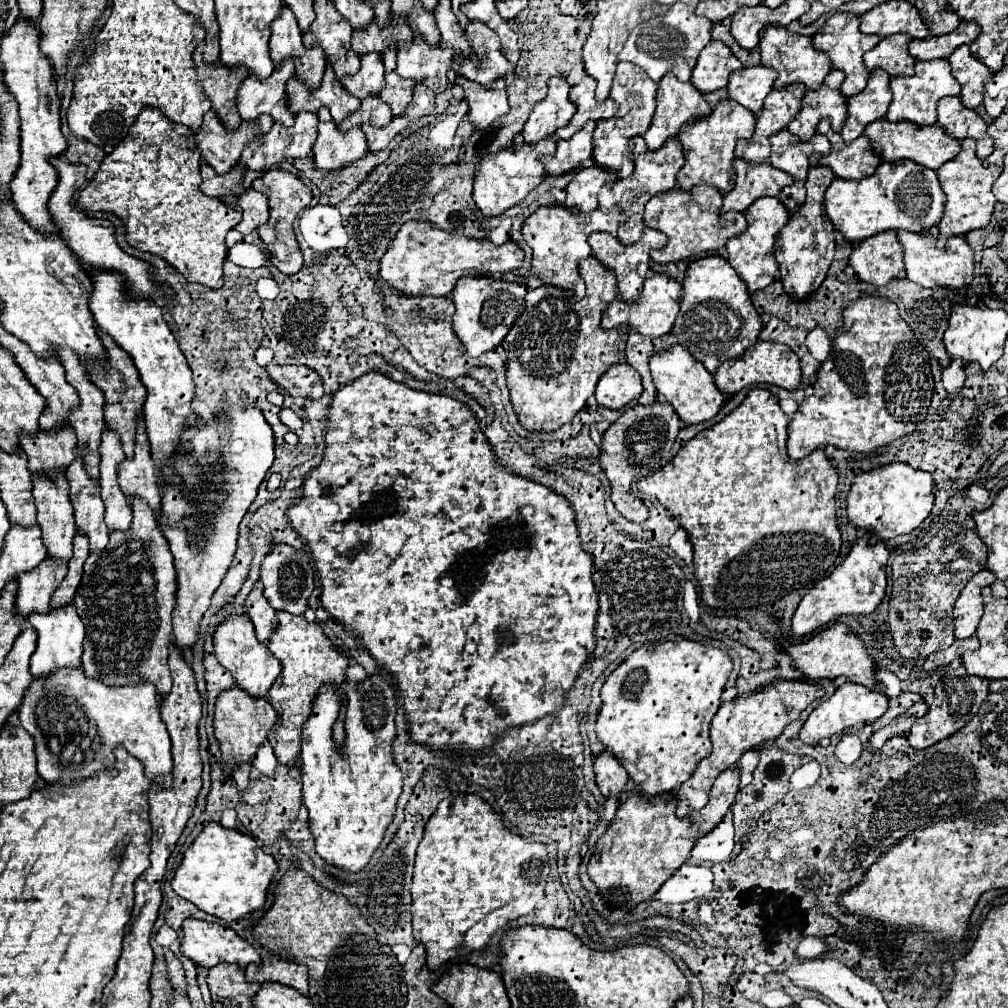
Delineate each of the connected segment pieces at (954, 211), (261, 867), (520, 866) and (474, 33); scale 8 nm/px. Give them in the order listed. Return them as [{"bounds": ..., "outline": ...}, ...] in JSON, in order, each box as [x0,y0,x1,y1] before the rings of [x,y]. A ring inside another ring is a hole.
[{"bounds":[937,137,1001,249],"outline":[[[971,137],[961,141],[961,151],[955,159],[947,161],[943,167],[937,169],[941,189],[947,197],[945,215],[939,223],[939,239],[937,239],[939,249],[943,249],[945,241],[953,235],[967,235],[973,229],[983,229],[989,225],[993,205],[995,205],[995,195],[991,193],[991,185],[995,183],[999,173],[1001,173],[1001,167],[995,167],[995,165],[983,167],[983,163],[975,155],[975,139]]]},{"bounds":[171,823,277,923],"outline":[[[207,823],[191,847],[185,851],[181,865],[171,881],[173,891],[195,903],[201,911],[231,923],[263,907],[267,887],[277,873],[275,859],[249,835],[237,829],[225,829],[219,823]]]},{"bounds":[411,795,549,969],"outline":[[[461,795],[445,799],[425,825],[423,839],[415,855],[415,871],[411,885],[411,919],[413,935],[427,949],[429,969],[437,969],[457,955],[479,951],[505,925],[535,909],[537,901],[545,897],[545,881],[549,875],[547,847],[511,833],[499,813],[479,795]]]},{"bounds":[463,23,513,83],"outline":[[[473,23],[465,29],[471,47],[477,53],[479,65],[463,65],[463,75],[465,71],[469,73],[467,77],[477,81],[477,83],[493,83],[497,77],[513,71],[513,65],[503,57],[501,49],[499,49],[499,39],[495,37],[495,33],[491,33],[485,25],[481,23]]]}]

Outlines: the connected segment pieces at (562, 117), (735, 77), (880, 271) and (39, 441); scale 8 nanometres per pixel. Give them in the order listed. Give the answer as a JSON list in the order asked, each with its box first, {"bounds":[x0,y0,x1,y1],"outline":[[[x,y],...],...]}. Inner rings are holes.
[{"bounds":[523,77,575,143],"outline":[[[553,77],[547,85],[547,97],[533,107],[523,127],[525,143],[537,143],[539,139],[553,135],[559,127],[567,125],[575,113],[575,103],[569,101],[569,81],[565,77]]]},{"bounds":[729,65,775,113],"outline":[[[763,65],[743,67],[729,77],[729,97],[735,99],[739,105],[751,109],[753,113],[759,113],[763,107],[765,97],[773,89],[775,71],[767,69]]]},{"bounds":[849,231,903,285],"outline":[[[883,231],[863,239],[855,245],[849,263],[861,281],[887,285],[903,271],[903,247],[899,245],[897,231]]]},{"bounds":[23,425,75,477],"outline":[[[71,425],[67,429],[59,429],[59,433],[43,433],[31,441],[31,437],[23,439],[23,451],[29,457],[31,473],[49,473],[55,477],[57,471],[65,471],[75,459],[75,431]]]}]

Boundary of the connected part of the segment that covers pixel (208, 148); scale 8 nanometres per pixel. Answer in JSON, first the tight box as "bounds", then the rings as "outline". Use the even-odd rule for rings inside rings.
{"bounds":[195,109,273,173],"outline":[[[209,109],[203,117],[203,129],[195,133],[195,145],[199,145],[201,157],[215,169],[215,173],[227,173],[241,157],[243,147],[251,139],[259,139],[273,125],[271,117],[259,117],[255,121],[243,121],[239,129],[225,129],[215,113]]]}

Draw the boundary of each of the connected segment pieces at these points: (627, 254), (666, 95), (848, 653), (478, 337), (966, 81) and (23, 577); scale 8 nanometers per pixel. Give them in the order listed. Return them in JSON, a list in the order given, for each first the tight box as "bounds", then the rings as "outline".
[{"bounds":[589,227,667,301],"outline":[[[645,227],[641,241],[637,241],[635,245],[623,245],[617,237],[613,237],[609,233],[601,233],[601,231],[589,235],[589,245],[593,247],[593,255],[601,263],[609,265],[609,269],[615,271],[617,285],[619,285],[619,295],[625,301],[635,301],[641,295],[643,281],[645,281],[645,277],[649,273],[649,251],[655,249],[655,247],[663,247],[665,243],[667,243],[665,233],[659,233],[657,229],[651,229],[651,227]]]},{"bounds":[643,73,713,149],"outline":[[[665,73],[663,79],[659,81],[659,89],[657,89],[657,109],[651,121],[651,127],[647,129],[647,133],[643,135],[647,141],[649,149],[659,149],[663,147],[663,143],[669,137],[675,137],[681,129],[683,123],[691,121],[691,119],[699,119],[699,117],[707,117],[707,113],[711,113],[713,109],[709,107],[709,103],[705,101],[703,93],[699,93],[699,89],[695,89],[695,85],[691,85],[689,81],[683,83],[679,79],[675,79],[673,73]]]},{"bounds":[783,623,877,687],"outline":[[[835,623],[827,629],[823,629],[821,633],[817,633],[815,637],[811,637],[809,641],[805,643],[783,643],[783,651],[791,657],[793,661],[793,667],[809,677],[809,679],[837,679],[837,677],[847,677],[849,681],[853,683],[861,683],[861,685],[869,685],[869,687],[875,687],[877,685],[877,679],[875,679],[875,663],[873,659],[867,655],[865,647],[863,647],[863,641],[851,633],[851,631],[845,631],[845,623]]]},{"bounds":[451,275,527,357],"outline":[[[463,275],[453,293],[451,299],[457,307],[455,317],[453,317],[453,331],[461,339],[461,343],[467,347],[469,357],[479,357],[485,351],[495,349],[505,333],[511,329],[515,317],[523,309],[527,287],[521,283],[507,283],[501,279],[493,277],[473,277],[473,275]]]},{"bounds":[949,45,991,109],"outline":[[[961,45],[959,49],[955,49],[955,53],[951,53],[949,63],[953,67],[953,77],[961,83],[961,101],[967,109],[977,109],[983,103],[983,85],[987,79],[991,79],[991,71],[977,61],[971,51],[969,45]]]},{"bounds":[17,557,67,617],"outline":[[[45,557],[31,573],[19,573],[19,593],[17,593],[17,609],[23,617],[31,611],[47,613],[51,611],[51,595],[59,587],[67,573],[67,565],[59,565],[59,561],[51,561]]]}]

